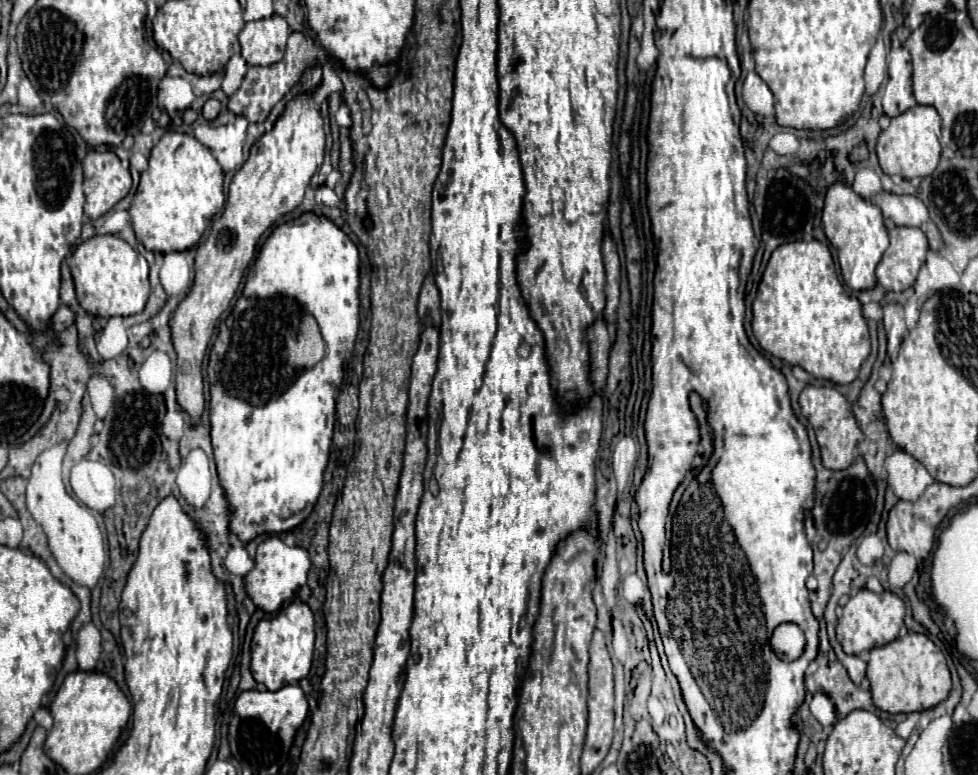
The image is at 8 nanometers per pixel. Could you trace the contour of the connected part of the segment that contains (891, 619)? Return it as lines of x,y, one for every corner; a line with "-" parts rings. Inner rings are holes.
862,588
842,608
842,616
836,626
836,638
842,644
846,654
860,654
864,650
884,646
898,638
900,626
904,624
904,612
906,612
904,602
894,592
884,590
882,594
874,594
866,588

